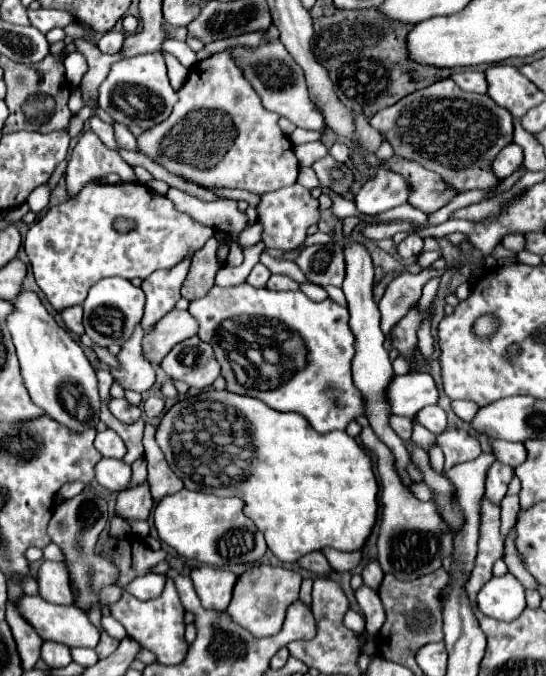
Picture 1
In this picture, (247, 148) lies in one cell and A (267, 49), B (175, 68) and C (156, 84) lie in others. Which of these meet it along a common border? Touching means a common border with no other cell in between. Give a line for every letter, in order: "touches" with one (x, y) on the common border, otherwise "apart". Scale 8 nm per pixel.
A: touches (251, 85)
B: touches (185, 80)
C: touches (169, 115)

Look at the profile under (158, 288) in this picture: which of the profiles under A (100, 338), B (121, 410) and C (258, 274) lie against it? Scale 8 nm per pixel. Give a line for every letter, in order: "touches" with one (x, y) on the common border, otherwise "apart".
A: touches (144, 304)
B: apart
C: apart

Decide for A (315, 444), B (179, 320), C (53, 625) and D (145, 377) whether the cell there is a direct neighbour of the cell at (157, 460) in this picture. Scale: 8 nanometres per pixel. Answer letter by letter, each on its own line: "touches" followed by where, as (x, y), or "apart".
A: touches (166, 460)
B: apart
C: apart
D: apart

